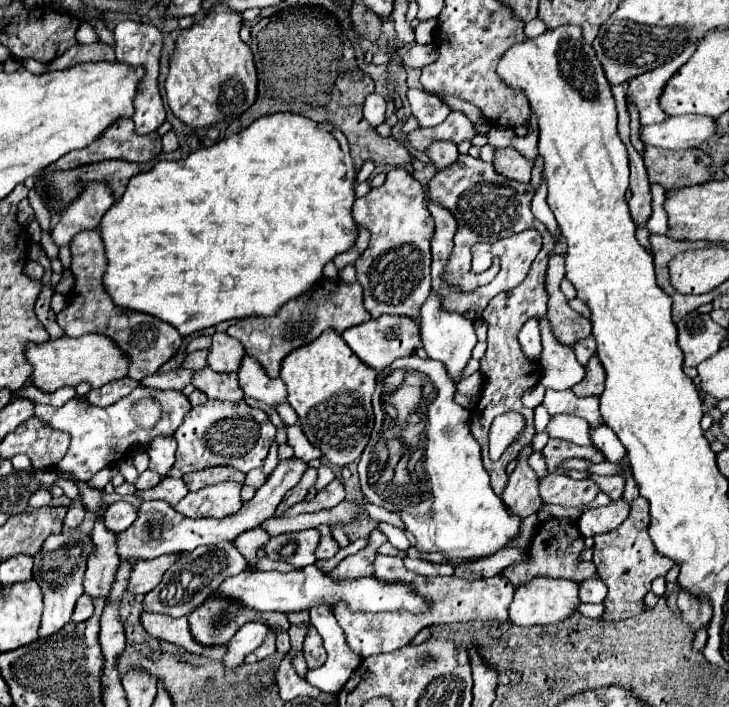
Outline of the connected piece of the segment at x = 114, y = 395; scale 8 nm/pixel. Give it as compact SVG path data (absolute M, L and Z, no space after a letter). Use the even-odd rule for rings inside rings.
M124 377L120 381L112 381L112 383L106 383L104 387L100 389L92 389L86 399L96 405L96 407L108 407L112 403L116 403L118 399L126 397L128 393L132 393L132 389L136 389L140 383L130 379L130 377Z

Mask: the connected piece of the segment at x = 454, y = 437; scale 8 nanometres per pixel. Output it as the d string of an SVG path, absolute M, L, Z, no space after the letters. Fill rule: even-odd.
M412 355L406 359L396 359L392 365L388 365L388 369L382 369L378 373L376 391L372 397L376 423L374 423L372 439L358 461L358 475L360 475L362 493L366 495L366 499L370 503L384 507L388 511L400 513L406 529L416 537L414 547L420 553L442 553L448 559L452 559L452 557L454 559L456 557L460 557L460 559L484 559L484 557L498 553L500 549L504 549L506 545L510 545L512 541L516 541L520 537L522 517L516 517L512 513L512 509L492 491L488 473L486 473L482 459L480 459L480 445L476 443L476 439L470 433L470 411L454 403L454 393L456 393L456 385L448 377L448 373L446 373L444 365L440 365L440 361L420 359L420 357ZM398 379L400 379L400 385L408 383L408 379L416 379L416 385L422 389L422 393L432 393L432 397L428 401L424 401L424 405L422 405L422 411L428 417L428 425L424 429L426 443L424 443L424 449L416 449L416 455L414 455L414 451L406 449L400 463L394 467L394 471L384 471L386 463L376 461L376 435L384 433L386 411L376 413L376 393L398 391L400 389Z

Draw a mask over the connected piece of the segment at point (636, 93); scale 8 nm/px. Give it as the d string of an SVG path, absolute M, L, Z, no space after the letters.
M688 47L678 57L660 65L658 69L630 79L628 95L632 97L632 101L636 103L636 107L640 111L642 125L654 125L654 123L662 123L668 119L668 115L660 109L662 91L664 91L666 83L670 81L670 77L692 57L694 49L696 47Z

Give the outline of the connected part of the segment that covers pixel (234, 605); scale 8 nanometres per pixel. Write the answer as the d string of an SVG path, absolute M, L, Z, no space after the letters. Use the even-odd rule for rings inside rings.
M220 595L208 597L198 609L194 609L188 615L188 621L190 621L190 631L192 631L194 639L202 645L224 645L224 643L228 643L236 635L236 631L248 621L262 621L262 623L268 623L268 625L284 627L284 629L288 627L288 619L282 613L260 613L256 609L248 609L240 601L230 601L230 599L220 597Z

